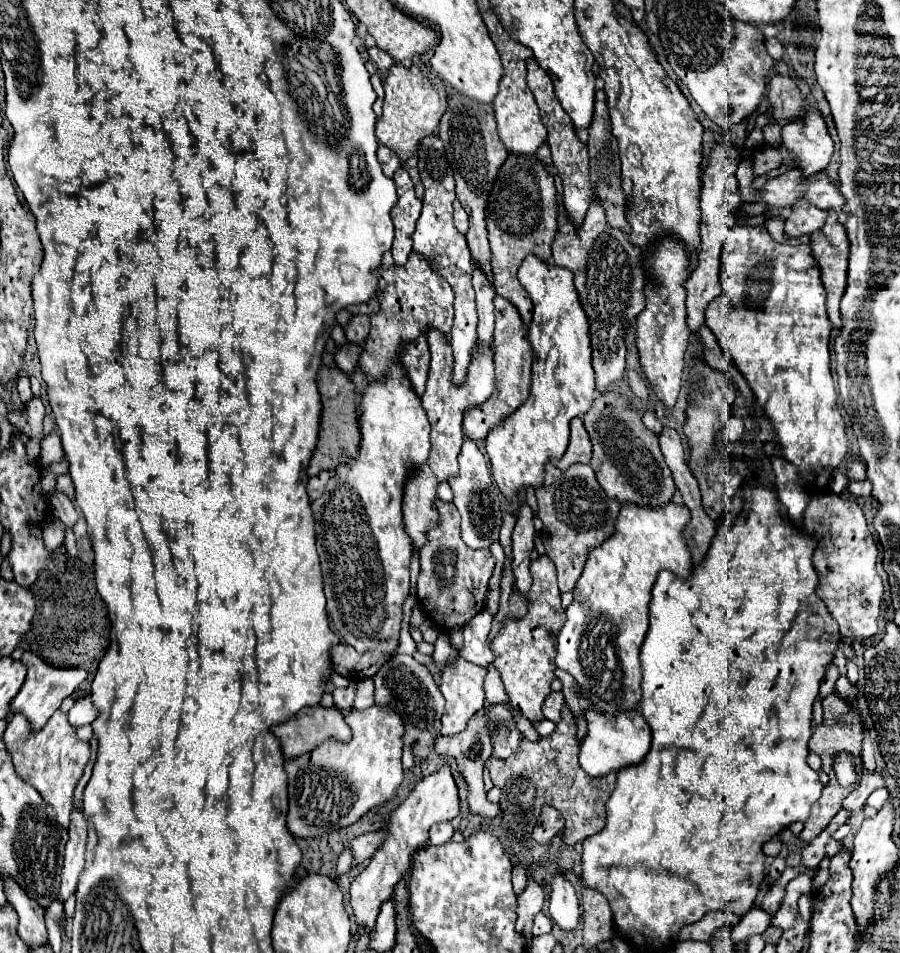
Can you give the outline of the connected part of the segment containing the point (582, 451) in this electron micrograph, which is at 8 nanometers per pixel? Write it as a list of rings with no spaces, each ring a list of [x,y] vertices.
[[[580,417],[570,421],[570,445],[566,453],[560,459],[552,459],[552,463],[566,471],[574,463],[588,463],[592,457],[592,443],[588,439],[588,433],[584,429],[584,423]]]

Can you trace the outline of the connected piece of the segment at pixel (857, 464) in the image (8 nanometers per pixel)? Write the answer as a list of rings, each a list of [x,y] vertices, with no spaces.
[[[854,461],[854,463],[850,463],[846,475],[848,475],[848,479],[862,481],[862,479],[866,479],[866,465],[862,461]]]

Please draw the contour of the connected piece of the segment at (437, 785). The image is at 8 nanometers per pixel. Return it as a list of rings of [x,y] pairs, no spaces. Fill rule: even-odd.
[[[444,763],[436,773],[418,781],[416,787],[410,791],[410,795],[402,801],[402,805],[390,813],[390,819],[384,827],[386,837],[384,837],[380,849],[372,855],[366,869],[352,881],[350,907],[354,911],[356,923],[364,923],[366,931],[370,931],[374,927],[380,905],[390,899],[394,885],[400,881],[400,877],[404,877],[408,873],[416,849],[426,847],[428,829],[434,823],[452,821],[454,817],[458,817],[458,813],[460,813],[458,787],[456,787],[454,777],[450,773],[450,765]]]

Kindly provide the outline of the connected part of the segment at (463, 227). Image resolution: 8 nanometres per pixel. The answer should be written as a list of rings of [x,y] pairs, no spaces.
[[[454,201],[454,227],[456,227],[462,235],[468,231],[468,215],[466,215],[464,207],[462,207],[458,201]]]

